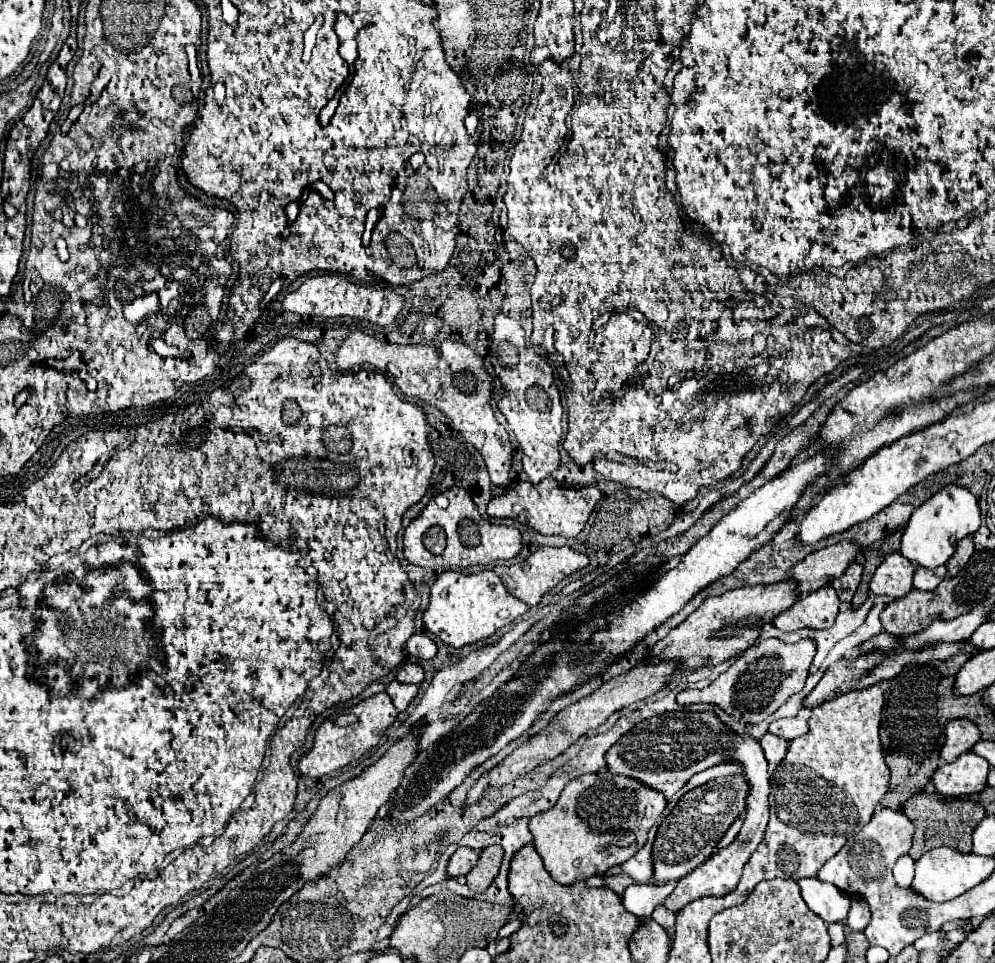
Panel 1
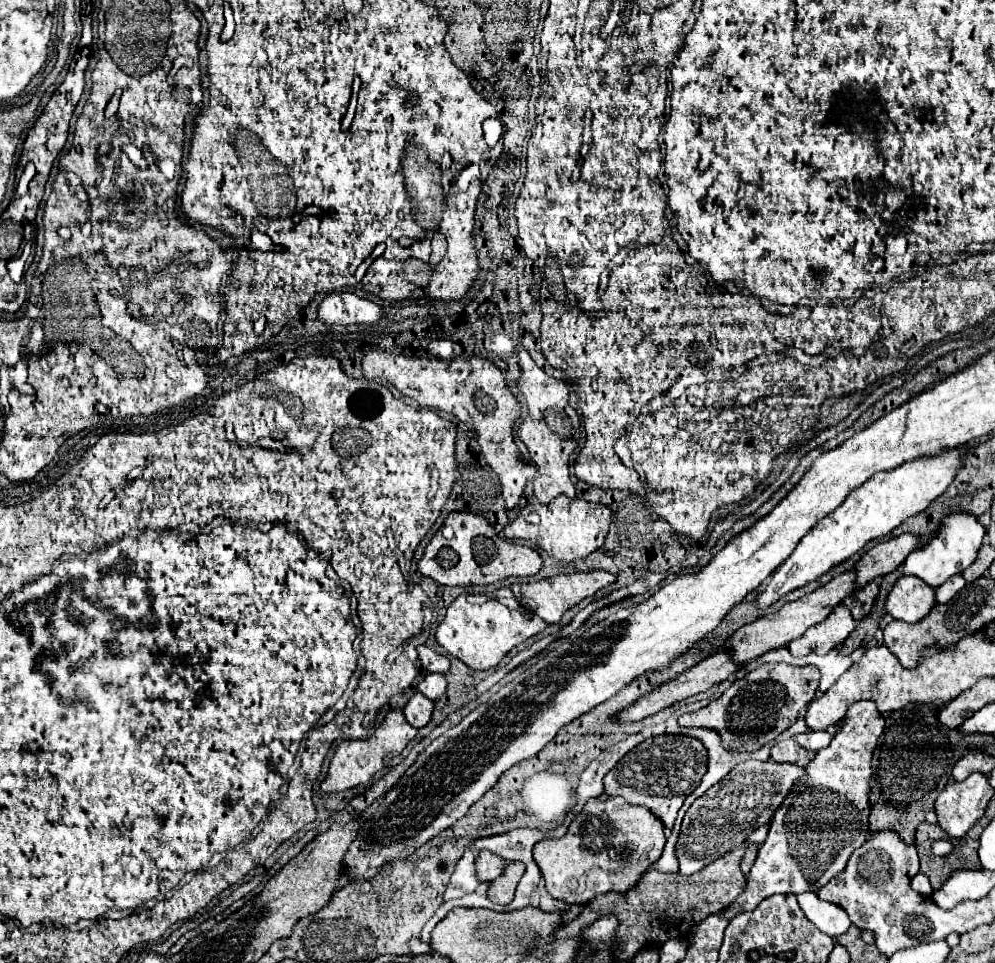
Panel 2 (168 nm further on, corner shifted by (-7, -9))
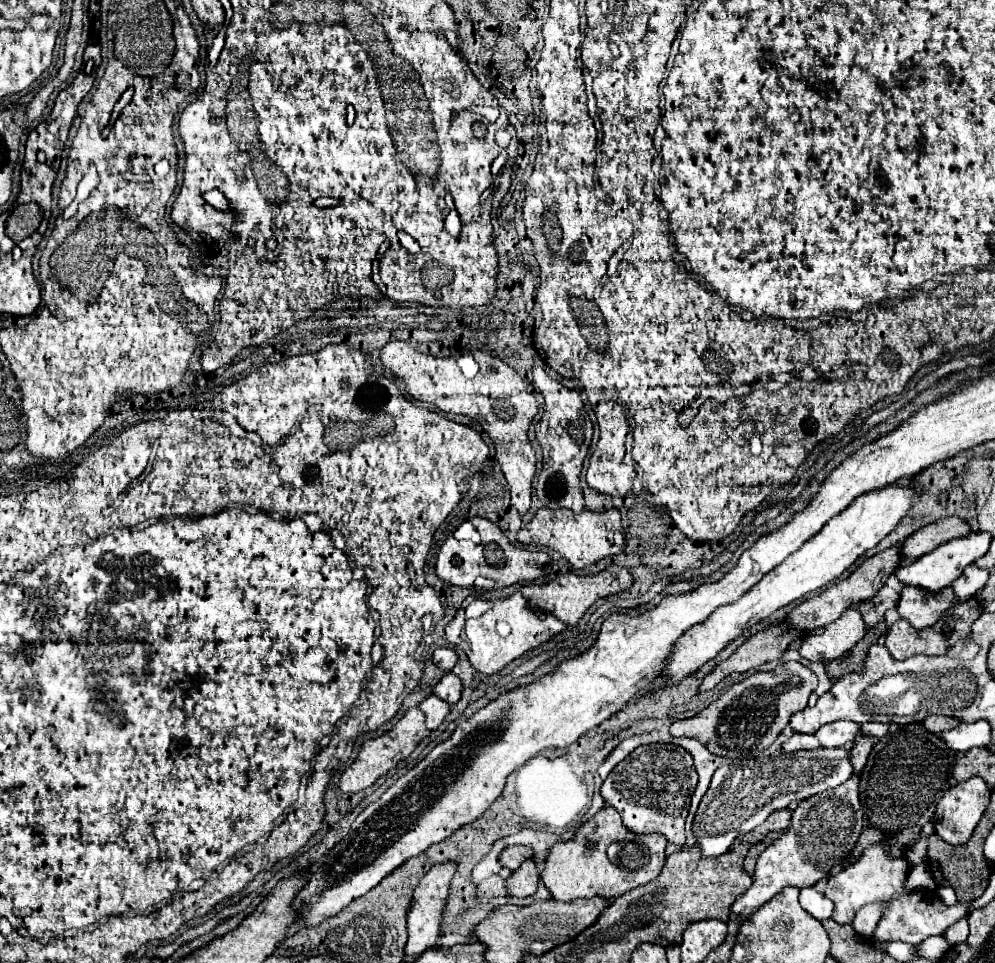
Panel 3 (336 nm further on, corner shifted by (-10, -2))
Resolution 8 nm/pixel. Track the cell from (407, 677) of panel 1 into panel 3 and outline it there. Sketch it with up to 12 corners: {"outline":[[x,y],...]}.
{"outline":[[446,672],[434,686],[434,694],[448,704],[460,700],[462,684],[452,672]]}

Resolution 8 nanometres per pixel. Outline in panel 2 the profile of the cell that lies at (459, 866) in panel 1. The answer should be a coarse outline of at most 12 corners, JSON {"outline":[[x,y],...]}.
{"outline":[[491,851],[479,853],[475,871],[481,881],[495,881],[505,863]]}

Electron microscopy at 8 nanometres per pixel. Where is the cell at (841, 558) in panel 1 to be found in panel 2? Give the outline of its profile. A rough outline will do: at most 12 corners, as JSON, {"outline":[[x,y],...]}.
{"outline":[[903,533],[877,543],[855,567],[861,587],[895,571],[919,547]]}

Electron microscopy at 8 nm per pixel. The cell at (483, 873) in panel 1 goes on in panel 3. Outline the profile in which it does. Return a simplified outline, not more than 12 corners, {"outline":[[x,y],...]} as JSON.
{"outline":[[524,860],[506,880],[508,894],[532,896],[538,886],[534,860]]}

